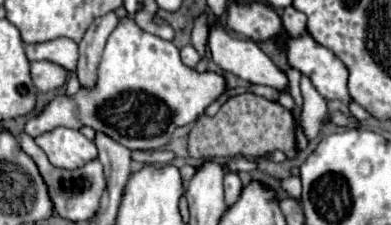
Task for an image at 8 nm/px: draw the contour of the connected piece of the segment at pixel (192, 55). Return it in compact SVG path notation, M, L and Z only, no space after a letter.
M192 45L182 47L180 53L182 53L182 63L188 65L188 67L196 67L196 63L200 61L200 55L198 55L198 51Z

